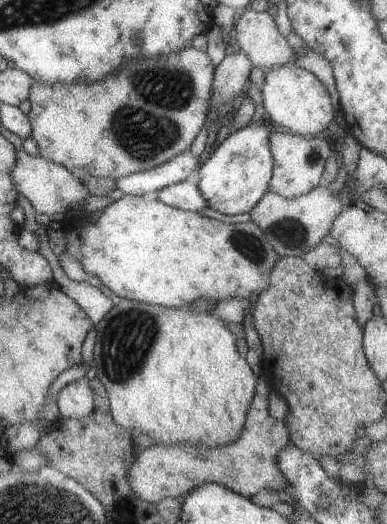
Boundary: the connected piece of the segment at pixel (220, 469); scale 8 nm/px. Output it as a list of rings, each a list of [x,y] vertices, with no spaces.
[[[257,376],[257,386],[247,420],[239,438],[231,444],[207,448],[190,444],[155,443],[142,451],[131,465],[127,478],[139,498],[157,504],[164,498],[182,499],[191,490],[206,482],[223,485],[244,497],[251,498],[262,490],[288,491],[286,476],[275,464],[278,454],[291,443],[289,427],[274,419],[269,412],[267,377]]]

